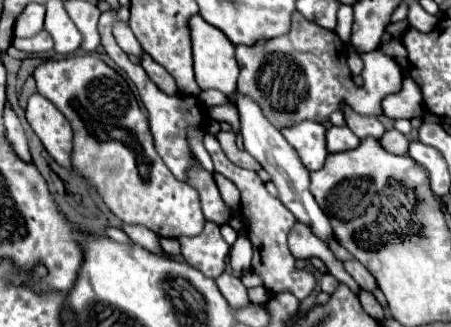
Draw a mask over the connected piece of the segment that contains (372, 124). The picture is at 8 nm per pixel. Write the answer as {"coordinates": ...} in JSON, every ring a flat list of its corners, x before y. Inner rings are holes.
{"coordinates":[[344,105,344,119,346,125,352,129,352,133,360,139,364,137,376,137,380,139,384,133,384,125,376,119,376,117,362,117,358,113,352,113,352,109,348,109,348,105]]}

